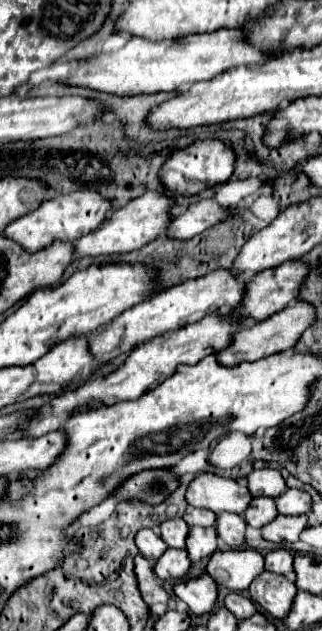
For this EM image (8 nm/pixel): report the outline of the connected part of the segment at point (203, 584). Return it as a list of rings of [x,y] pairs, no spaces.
[[[207,572],[179,582],[173,592],[189,606],[193,614],[211,614],[217,604],[217,582]]]

